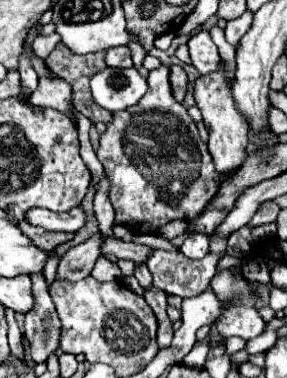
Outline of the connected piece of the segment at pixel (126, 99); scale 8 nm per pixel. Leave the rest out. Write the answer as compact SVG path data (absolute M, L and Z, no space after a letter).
M106 67L92 77L90 87L94 101L100 107L108 109L110 113L136 105L148 89L146 79L142 79L134 67L130 69Z

